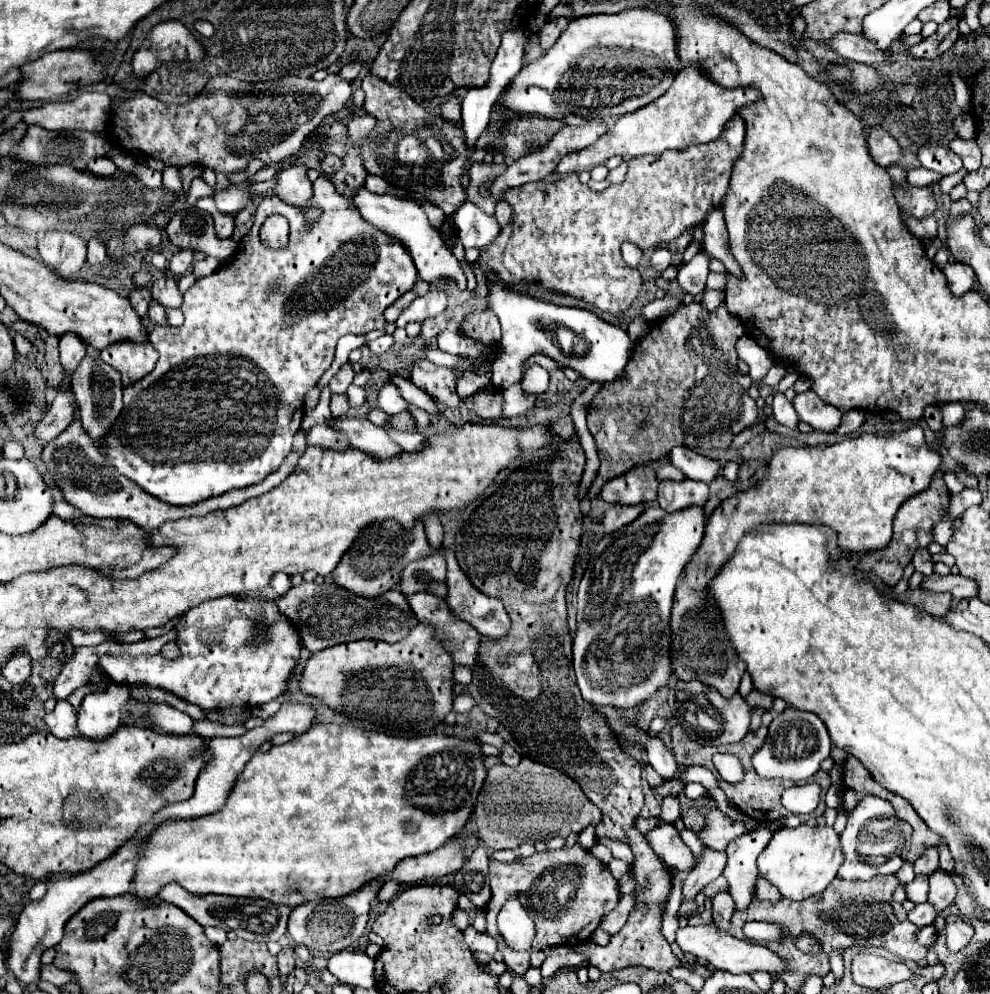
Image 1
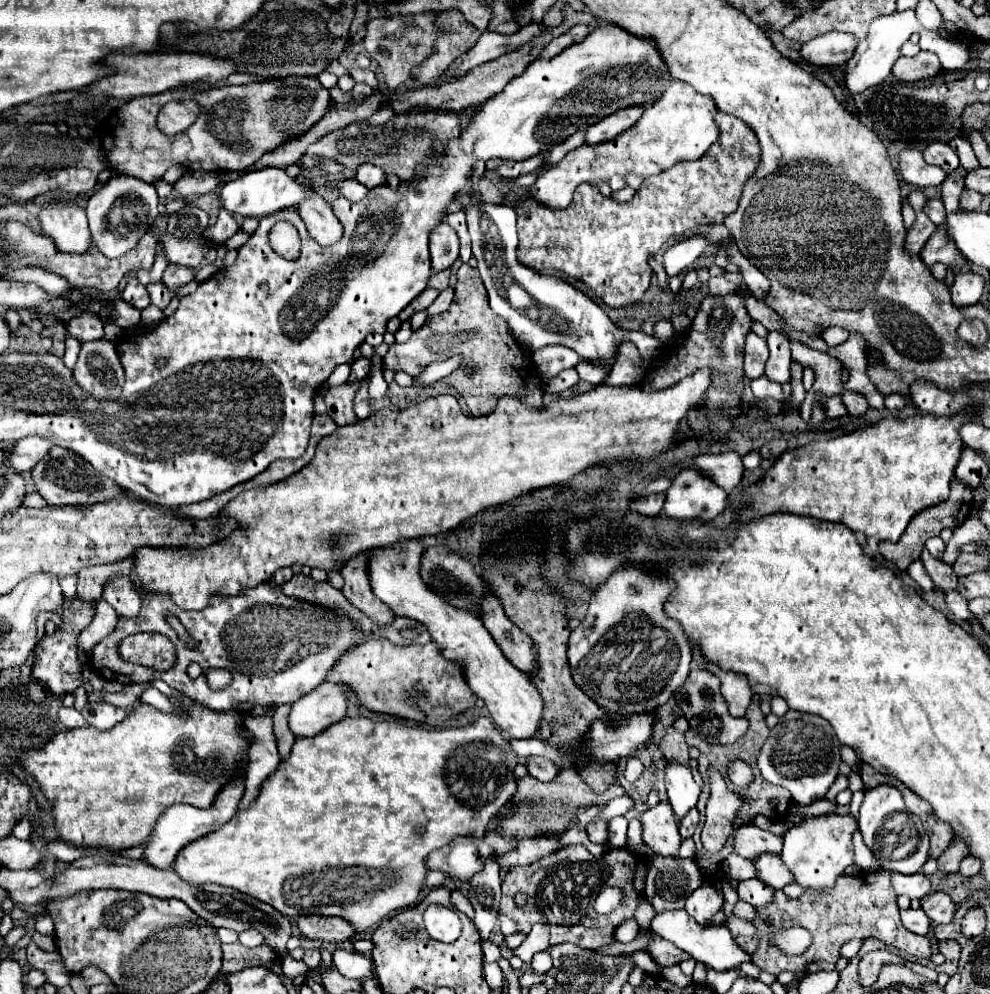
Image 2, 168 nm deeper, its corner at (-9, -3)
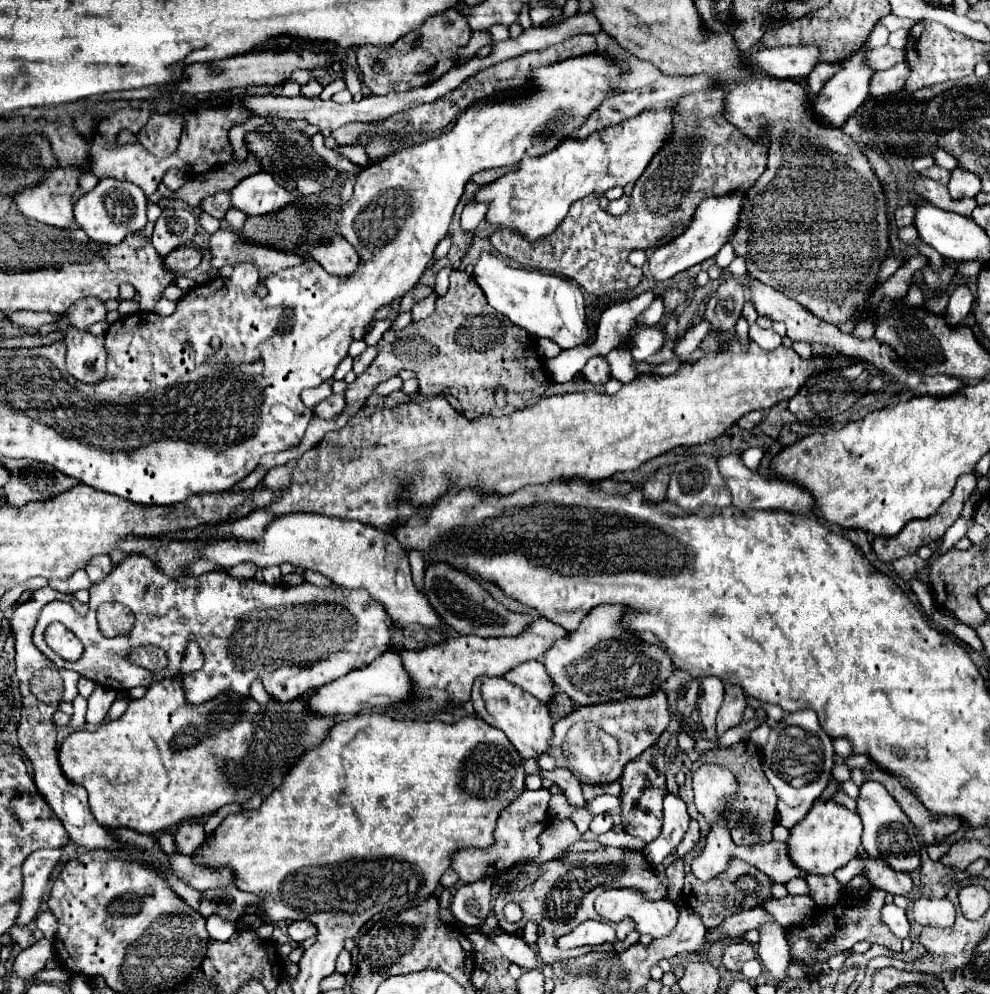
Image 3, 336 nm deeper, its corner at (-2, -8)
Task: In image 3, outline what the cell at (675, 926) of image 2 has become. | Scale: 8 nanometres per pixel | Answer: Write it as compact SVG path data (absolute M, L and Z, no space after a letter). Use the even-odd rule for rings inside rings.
M610 889L596 897L596 913L610 923L618 923L624 917L634 919L636 931L656 937L668 935L676 921L678 921L678 909L672 901L660 899L650 901L642 897L640 889Z

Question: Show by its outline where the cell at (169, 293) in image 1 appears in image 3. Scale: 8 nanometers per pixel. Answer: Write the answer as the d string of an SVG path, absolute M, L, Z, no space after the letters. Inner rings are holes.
M194 243L178 247L176 251L168 253L168 257L164 259L166 267L172 271L190 271L192 267L198 267L200 261L202 261L202 249L196 247Z

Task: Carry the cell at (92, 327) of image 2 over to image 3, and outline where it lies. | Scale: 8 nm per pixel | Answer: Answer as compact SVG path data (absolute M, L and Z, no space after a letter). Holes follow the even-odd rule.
M88 297L88 299L76 301L76 303L68 309L66 315L70 317L70 323L72 323L74 327L86 331L88 325L106 319L106 305L104 305L100 299Z

